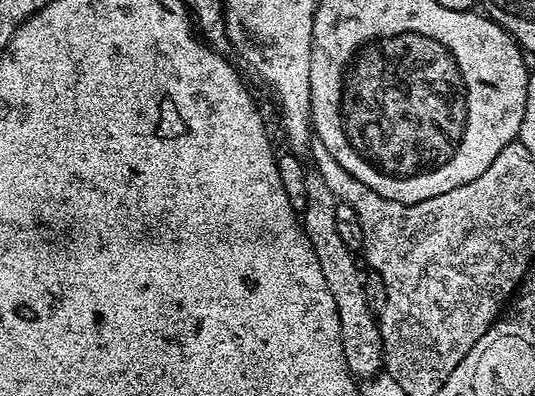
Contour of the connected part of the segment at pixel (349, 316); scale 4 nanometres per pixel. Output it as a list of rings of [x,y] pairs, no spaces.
[[[316,173],[306,177],[306,204],[300,208],[300,222],[308,241],[312,241],[312,249],[316,249],[316,261],[320,261],[320,269],[324,273],[324,281],[328,281],[328,289],[332,293],[332,301],[336,301],[336,313],[340,313],[340,341],[344,345],[344,361],[348,361],[348,369],[355,380],[370,379],[383,370],[382,366],[382,334],[378,328],[376,313],[368,309],[368,297],[364,297],[363,268],[358,267],[355,252],[344,245],[340,233],[336,233],[336,205],[332,189],[324,185],[324,177]]]

